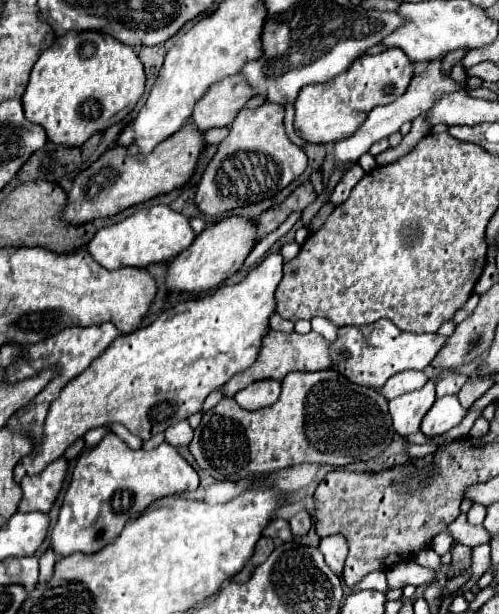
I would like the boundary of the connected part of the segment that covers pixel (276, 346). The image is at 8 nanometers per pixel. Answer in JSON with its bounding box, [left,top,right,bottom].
[223,330,333,396]

